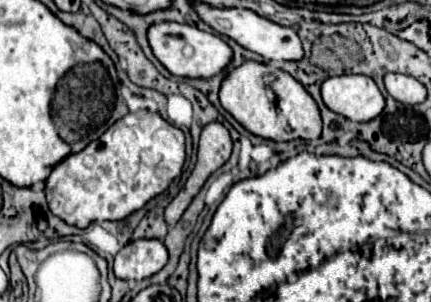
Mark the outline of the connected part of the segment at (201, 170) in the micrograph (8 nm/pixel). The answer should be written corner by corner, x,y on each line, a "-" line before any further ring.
218,122
206,124
200,134
196,168
192,170
190,178
186,180
186,184
178,192
178,196
166,206
164,218
170,226
174,226
180,220
180,216
190,206
192,198
200,192
200,188
208,180
208,176
212,172
216,172
224,162
228,162
230,152
232,152
232,138
230,138
228,130

